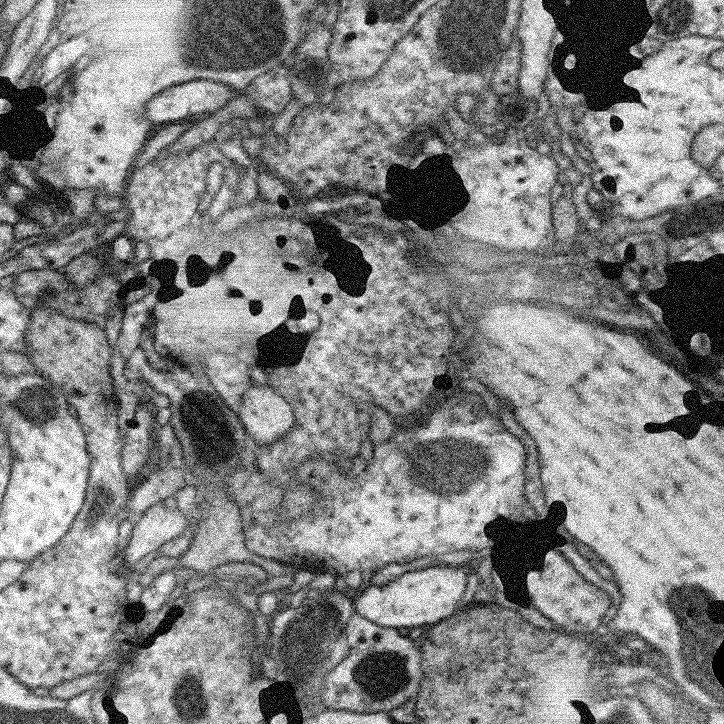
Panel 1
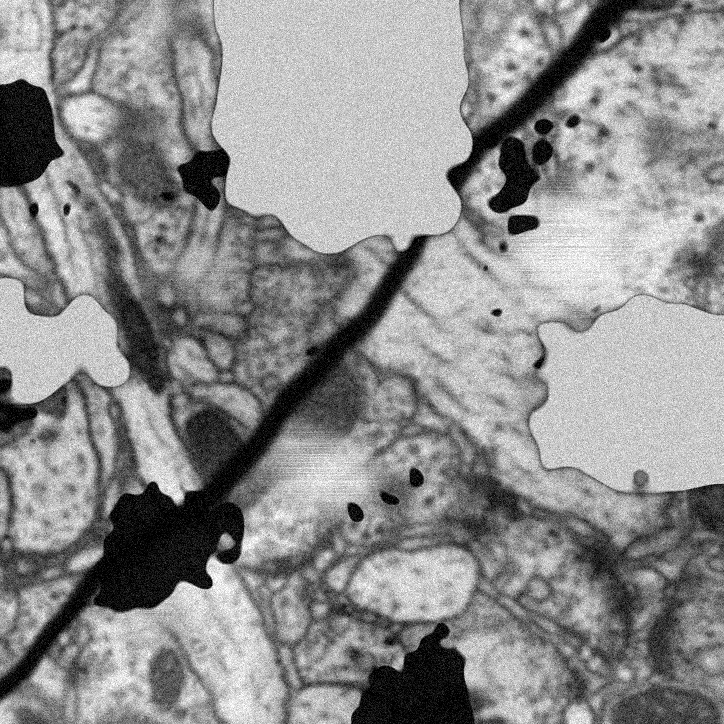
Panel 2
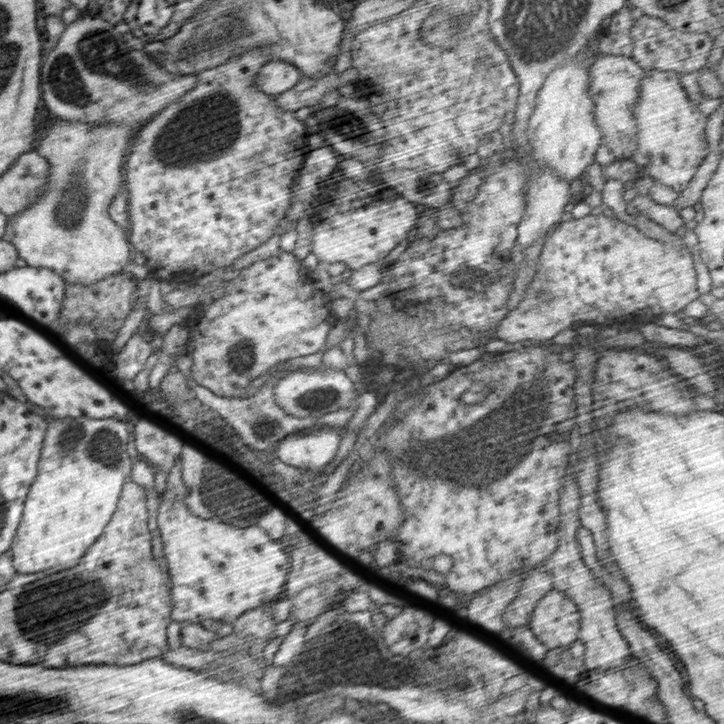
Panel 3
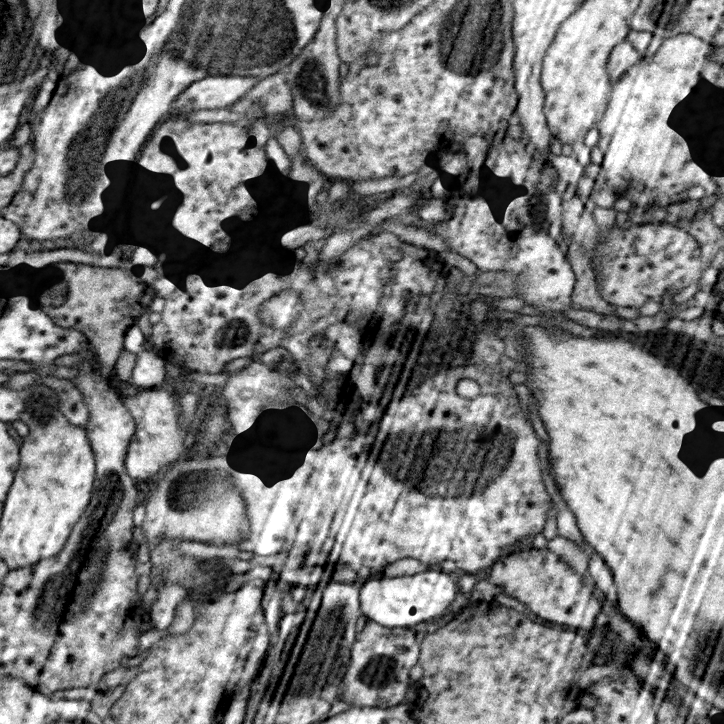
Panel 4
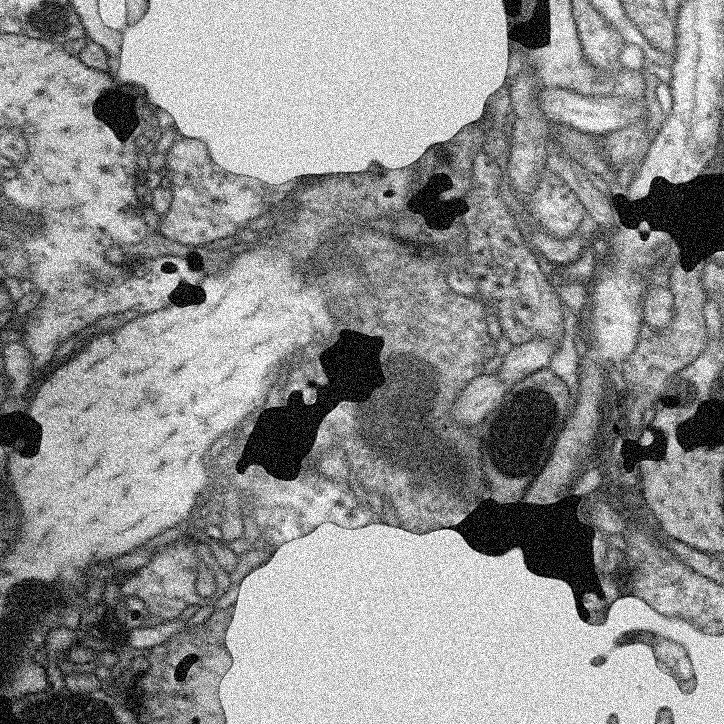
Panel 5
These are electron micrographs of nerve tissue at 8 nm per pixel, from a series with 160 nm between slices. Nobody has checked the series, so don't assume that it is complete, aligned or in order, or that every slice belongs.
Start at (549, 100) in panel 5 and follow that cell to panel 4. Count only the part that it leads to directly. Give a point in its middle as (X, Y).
(215, 92)

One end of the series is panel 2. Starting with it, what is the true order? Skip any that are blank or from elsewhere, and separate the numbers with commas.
2, 5, 1, 4, 3

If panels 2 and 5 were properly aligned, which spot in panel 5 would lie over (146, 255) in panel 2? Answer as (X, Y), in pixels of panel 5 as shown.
(591, 242)

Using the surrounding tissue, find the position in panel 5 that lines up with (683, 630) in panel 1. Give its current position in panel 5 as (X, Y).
(40, 630)

